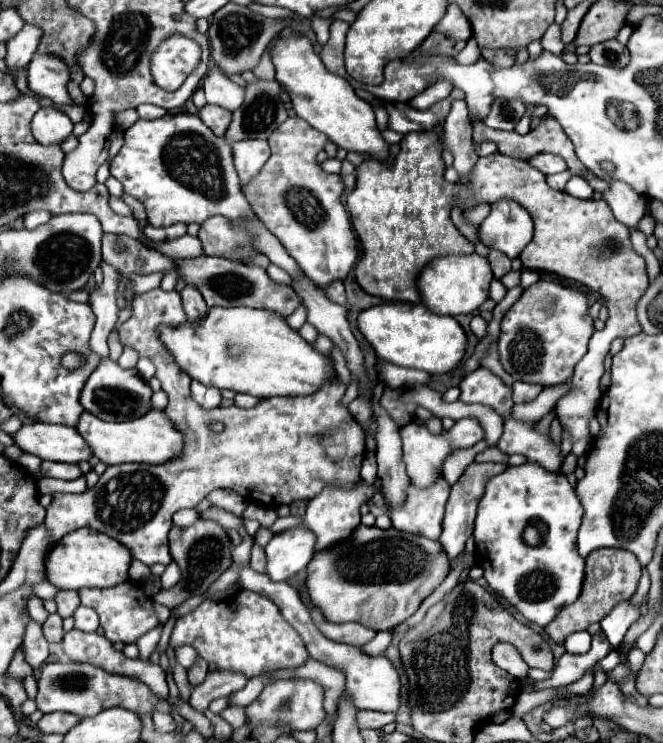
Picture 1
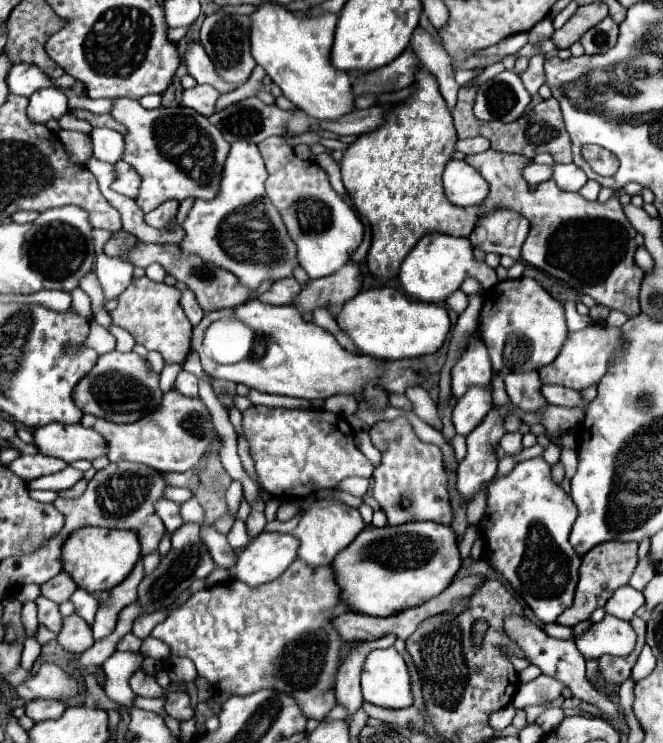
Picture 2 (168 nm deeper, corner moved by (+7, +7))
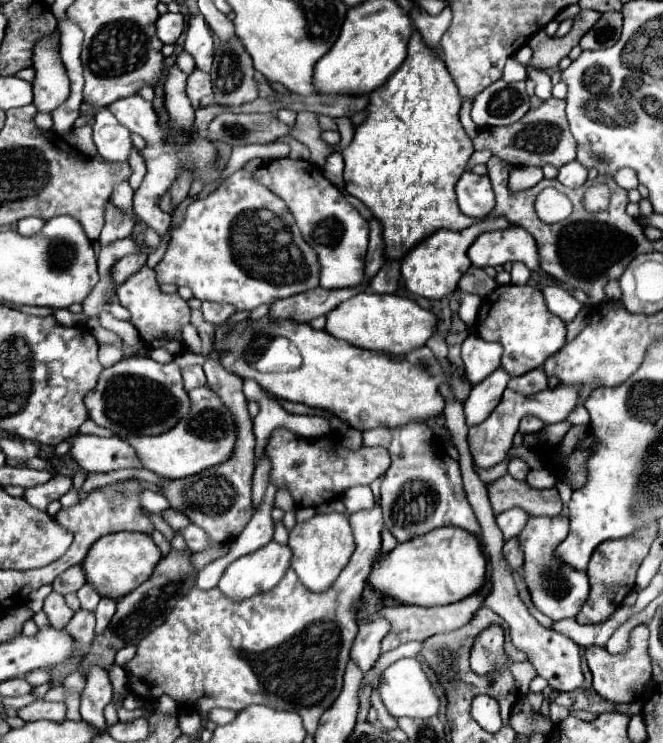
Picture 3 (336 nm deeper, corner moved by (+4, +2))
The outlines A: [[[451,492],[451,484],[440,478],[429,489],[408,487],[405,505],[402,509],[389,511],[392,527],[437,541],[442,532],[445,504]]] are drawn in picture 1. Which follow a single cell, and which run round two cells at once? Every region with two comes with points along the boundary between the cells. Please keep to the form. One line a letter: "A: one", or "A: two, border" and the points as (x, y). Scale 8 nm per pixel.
A: one

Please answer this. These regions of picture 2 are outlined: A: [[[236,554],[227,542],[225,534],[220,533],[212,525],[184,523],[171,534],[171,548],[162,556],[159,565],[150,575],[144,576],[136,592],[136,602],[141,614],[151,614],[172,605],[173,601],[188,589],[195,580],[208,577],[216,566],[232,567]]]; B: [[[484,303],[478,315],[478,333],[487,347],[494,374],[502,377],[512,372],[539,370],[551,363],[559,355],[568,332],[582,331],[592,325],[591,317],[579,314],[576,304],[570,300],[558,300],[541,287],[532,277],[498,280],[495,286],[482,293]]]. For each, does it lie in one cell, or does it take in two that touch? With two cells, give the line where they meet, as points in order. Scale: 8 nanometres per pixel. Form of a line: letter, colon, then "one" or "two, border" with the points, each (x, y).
A: two, border (200, 525), (200, 540), (216, 565)
B: two, border (560, 300), (564, 316), (568, 331)

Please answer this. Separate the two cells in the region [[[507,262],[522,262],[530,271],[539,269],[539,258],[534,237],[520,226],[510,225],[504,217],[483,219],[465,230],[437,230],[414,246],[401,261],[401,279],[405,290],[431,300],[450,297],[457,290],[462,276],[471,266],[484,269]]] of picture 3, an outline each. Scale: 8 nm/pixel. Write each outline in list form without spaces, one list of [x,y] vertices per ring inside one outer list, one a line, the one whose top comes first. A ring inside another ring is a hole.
[[[504,217],[483,219],[465,230],[437,230],[428,238],[414,246],[401,261],[401,279],[405,290],[431,300],[441,300],[450,297],[457,290],[458,283],[466,271],[473,266],[468,257],[468,249],[476,237],[483,232],[493,231],[494,228],[508,228],[510,222]]]
[[[520,226],[494,228],[476,237],[468,249],[473,266],[498,266],[507,262],[522,262],[530,271],[539,269],[539,258],[534,237]]]

